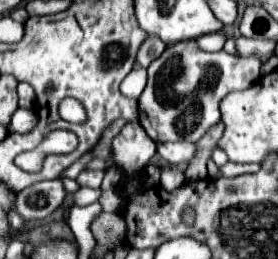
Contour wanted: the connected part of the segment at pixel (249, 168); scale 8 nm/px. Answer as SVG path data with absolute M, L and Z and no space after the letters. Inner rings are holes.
M228 161L219 168L222 177L233 178L245 173L256 173L260 169L260 165L256 163L234 163Z

